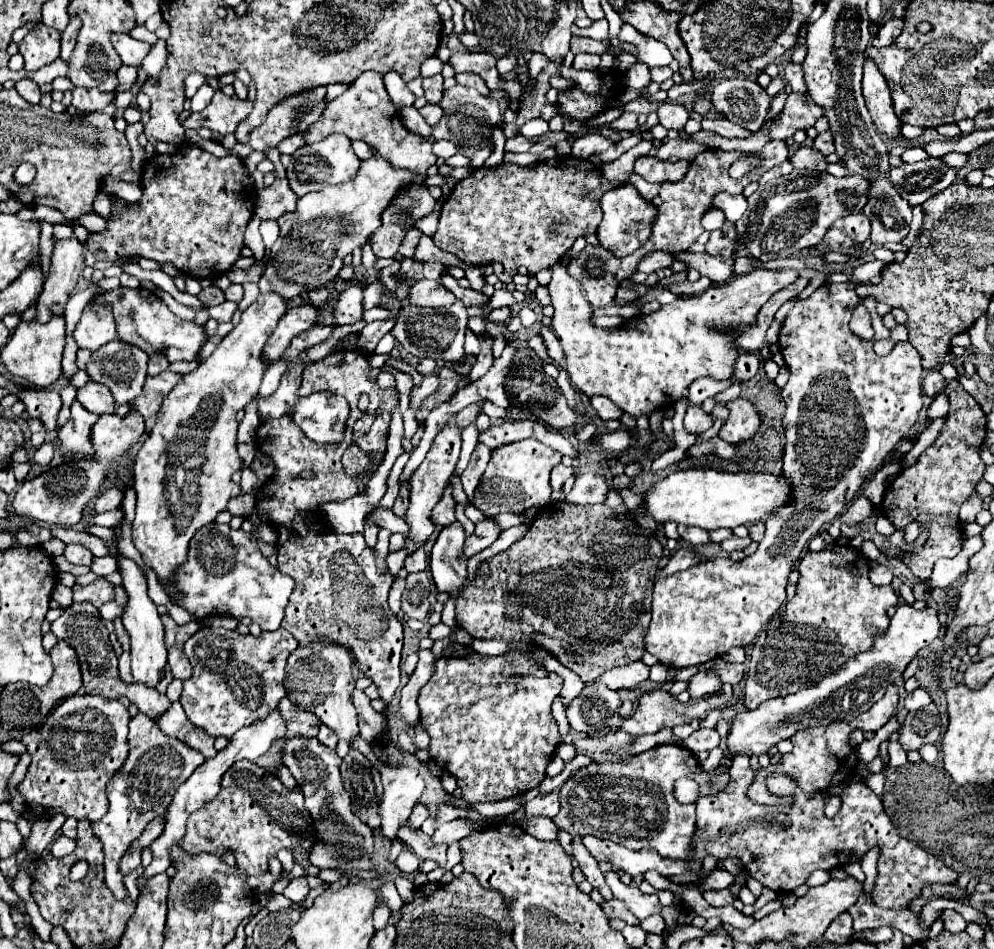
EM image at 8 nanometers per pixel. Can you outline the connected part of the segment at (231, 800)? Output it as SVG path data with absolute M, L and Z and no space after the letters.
M240 760L222 778L220 794L204 804L200 810L192 812L188 818L188 830L180 846L190 854L210 852L222 856L232 850L236 854L236 866L250 876L260 876L268 872L268 860L286 848L294 854L294 860L308 868L308 850L312 848L312 828L314 822L304 808L304 796L296 788L286 788L278 778L262 774L262 770Z

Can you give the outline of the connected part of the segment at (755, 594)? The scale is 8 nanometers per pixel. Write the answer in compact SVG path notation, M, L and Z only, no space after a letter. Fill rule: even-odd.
M880 260L860 264L854 268L850 282L826 282L810 298L798 300L786 314L786 320L780 328L778 346L790 370L790 378L782 386L782 398L786 402L786 414L782 420L786 434L782 474L792 478L792 506L784 506L784 510L776 510L772 518L766 518L766 534L758 544L758 550L742 562L732 562L730 558L714 558L702 562L700 566L656 580L652 622L648 634L644 636L644 650L656 656L666 668L698 666L706 660L724 656L734 646L748 646L762 630L762 626L786 602L788 574L800 560L800 554L804 556L808 552L808 542L818 534L820 526L832 522L842 512L842 508L854 500L864 478L886 460L896 444L918 422L918 412L922 408L922 364L916 348L910 342L898 342L888 356L882 358L874 354L872 344L890 336L890 330L882 324L882 316L876 312L874 298L864 300L872 314L876 332L874 338L862 340L848 328L852 310L860 302L854 290L856 282L868 282L874 274L880 274L882 268L884 264ZM860 274L866 274L866 280L860 280Z

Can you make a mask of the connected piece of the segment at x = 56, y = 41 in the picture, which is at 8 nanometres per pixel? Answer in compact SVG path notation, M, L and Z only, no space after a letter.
M40 24L24 36L18 44L18 52L24 56L24 70L36 72L60 56L60 34Z

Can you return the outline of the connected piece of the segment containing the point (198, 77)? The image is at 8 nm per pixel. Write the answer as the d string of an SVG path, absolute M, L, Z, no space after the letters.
M197 72L190 73L184 81L185 97L191 98L195 94L195 92L198 90L199 86L204 84L204 82L209 84L208 78L205 77L205 81L204 81L204 77L201 74Z

